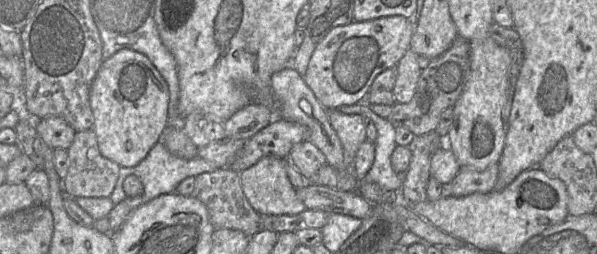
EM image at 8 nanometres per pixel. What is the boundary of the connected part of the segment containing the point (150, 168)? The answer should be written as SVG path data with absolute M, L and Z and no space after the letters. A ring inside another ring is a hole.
M159 141L149 151L148 155L134 167L120 167L119 178L113 193L110 196L114 205L126 199L126 194L123 190L123 182L128 175L137 176L143 184L143 193L133 198L130 201L131 212L139 206L153 200L154 198L163 195L176 192L177 186L188 177L196 177L203 173L213 172L219 169L214 163L208 162L202 158L196 157L194 159L182 159L171 154L164 144Z

